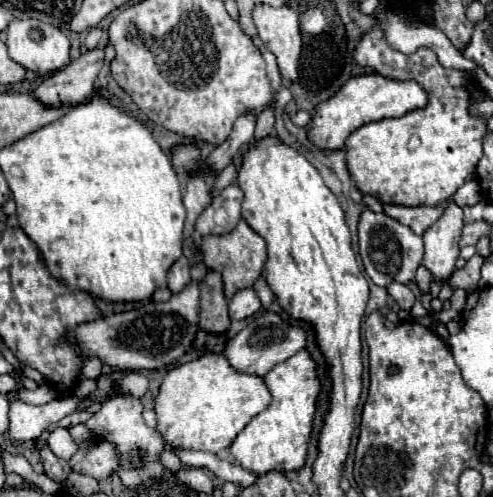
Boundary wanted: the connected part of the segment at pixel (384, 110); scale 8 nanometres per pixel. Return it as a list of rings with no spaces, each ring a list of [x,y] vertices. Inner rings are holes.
[[[381,74],[353,76],[345,86],[327,102],[319,104],[313,122],[309,124],[309,136],[321,150],[339,150],[345,146],[345,138],[363,124],[377,122],[383,118],[399,118],[411,110],[427,106],[427,92],[415,80],[391,80]]]

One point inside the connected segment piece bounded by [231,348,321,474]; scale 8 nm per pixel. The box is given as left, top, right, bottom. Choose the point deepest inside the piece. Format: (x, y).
(278, 438)

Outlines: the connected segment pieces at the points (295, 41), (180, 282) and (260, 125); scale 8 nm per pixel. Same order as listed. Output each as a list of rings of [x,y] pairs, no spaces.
[[[257,4],[253,8],[253,22],[265,48],[275,54],[279,72],[283,78],[299,78],[299,56],[301,56],[301,32],[299,16],[289,6],[267,6]]]
[[[181,256],[181,258],[169,268],[167,286],[171,288],[173,294],[177,294],[177,292],[181,292],[189,282],[191,282],[191,278],[189,278],[189,260],[187,260],[185,256]]]
[[[275,100],[271,102],[271,108],[263,108],[263,112],[257,118],[257,128],[255,128],[255,136],[263,138],[273,134],[273,124],[275,124]]]

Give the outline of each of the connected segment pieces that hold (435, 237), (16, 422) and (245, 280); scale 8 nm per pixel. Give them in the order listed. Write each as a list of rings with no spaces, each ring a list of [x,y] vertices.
[[[449,200],[443,216],[423,234],[425,256],[423,264],[431,270],[435,280],[447,280],[453,274],[459,258],[459,234],[463,228],[463,210]]]
[[[11,390],[7,396],[11,396],[11,420],[7,436],[13,446],[37,440],[49,424],[55,424],[63,416],[75,412],[79,402],[75,396],[69,396],[55,398],[45,406],[31,406],[23,404],[23,400],[15,400],[15,390]]]
[[[239,220],[239,224],[235,226],[235,230],[227,232],[227,234],[221,234],[221,236],[213,236],[213,234],[203,236],[201,250],[203,250],[203,260],[205,260],[207,268],[221,272],[227,300],[231,300],[237,290],[251,288],[253,282],[261,276],[263,264],[267,260],[265,240],[257,232],[253,232],[245,220]]]

